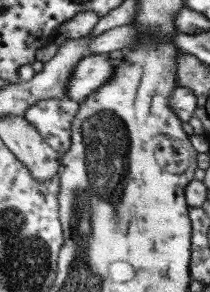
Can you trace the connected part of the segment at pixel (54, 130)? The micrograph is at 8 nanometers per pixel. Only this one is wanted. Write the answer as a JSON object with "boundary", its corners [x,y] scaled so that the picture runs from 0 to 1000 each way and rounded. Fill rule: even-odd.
{"boundary":[[[338,336],[214,339],[119,387],[119,404],[190,442],[195,459],[286,524],[319,521],[343,493],[348,411],[376,394],[381,349]]]}

